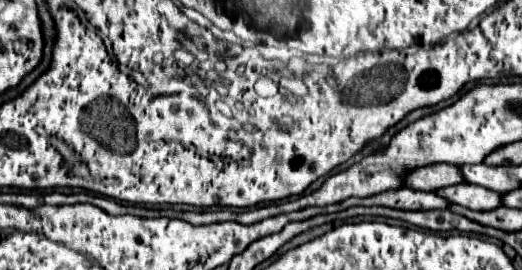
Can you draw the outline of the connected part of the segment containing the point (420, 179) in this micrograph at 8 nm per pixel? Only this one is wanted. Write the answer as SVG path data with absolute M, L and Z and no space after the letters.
M432 164L424 166L418 170L412 170L410 176L406 178L406 186L422 192L436 192L446 186L456 186L464 184L466 180L462 178L462 172L458 166L450 164Z

